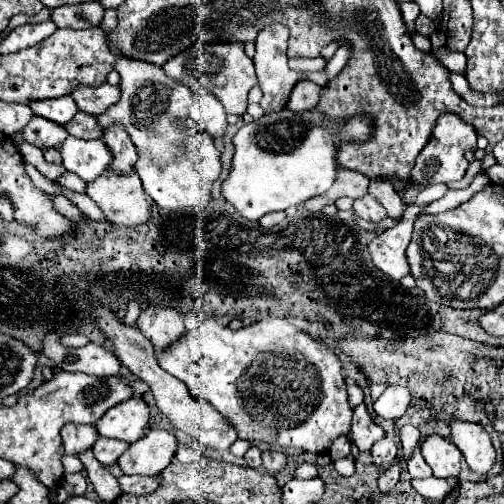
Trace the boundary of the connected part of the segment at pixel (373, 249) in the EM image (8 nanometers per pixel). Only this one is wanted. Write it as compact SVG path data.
M415 204L407 206L403 212L401 224L377 234L377 238L369 244L369 252L375 266L381 272L385 272L391 280L401 280L411 272L405 258L405 248L411 242L413 222L419 214L421 214L421 208L417 208Z

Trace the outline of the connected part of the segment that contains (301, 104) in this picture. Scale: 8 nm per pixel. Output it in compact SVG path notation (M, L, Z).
M303 80L295 86L295 92L291 94L291 100L289 100L289 110L295 110L295 112L303 112L303 110L311 110L319 104L319 94L321 94L321 86L315 84L315 82L309 82L309 80Z

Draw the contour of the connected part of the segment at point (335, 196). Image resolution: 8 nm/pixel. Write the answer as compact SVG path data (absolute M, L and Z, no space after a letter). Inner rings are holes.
M339 166L337 168L337 178L335 178L333 186L325 194L307 200L305 208L309 212L319 212L319 210L323 210L323 206L335 204L335 200L339 200L343 196L349 196L349 198L355 200L355 198L367 194L367 186L369 186L369 178L367 176Z

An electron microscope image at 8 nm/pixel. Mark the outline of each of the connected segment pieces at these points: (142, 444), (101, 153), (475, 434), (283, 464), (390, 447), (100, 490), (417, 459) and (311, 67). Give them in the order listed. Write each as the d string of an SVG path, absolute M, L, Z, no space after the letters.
M149 428L147 434L133 442L123 456L119 456L119 466L123 474L139 474L139 476L159 476L163 468L167 468L175 456L177 438L171 432Z
M69 136L61 144L61 156L63 156L63 166L85 182L95 180L113 162L113 154L103 138L81 140Z
M453 420L451 432L451 440L455 440L455 446L463 452L469 468L477 474L487 476L497 462L497 452L485 428L479 424Z
M265 450L263 452L263 468L271 474L283 472L287 468L287 456L283 452L275 452L275 450Z
M385 436L371 448L371 458L375 466L389 466L397 456L397 444L391 436Z
M83 452L83 456L79 458L87 470L87 476L91 480L91 484L95 486L95 492L99 494L99 498L113 502L121 490L119 490L119 482L93 458L93 452Z
M413 452L413 456L409 458L407 466L409 466L411 478L429 478L429 476L433 476L433 472L431 472L429 464L423 460L421 452Z
M323 56L317 58L293 58L289 60L289 68L299 72L323 72L327 68L327 60Z

